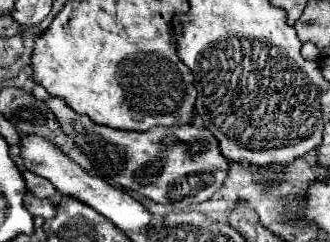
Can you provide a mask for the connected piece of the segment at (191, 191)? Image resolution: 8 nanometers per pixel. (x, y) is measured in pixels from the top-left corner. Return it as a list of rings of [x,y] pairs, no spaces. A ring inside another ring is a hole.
[[[40,85],[32,87],[36,99],[44,99],[56,113],[58,123],[66,135],[88,155],[94,169],[92,173],[106,179],[112,185],[132,189],[154,203],[202,203],[210,199],[226,181],[230,161],[220,153],[218,141],[204,127],[178,125],[178,127],[154,127],[146,133],[120,131],[92,123],[86,115],[78,115],[62,99],[50,97]]]

